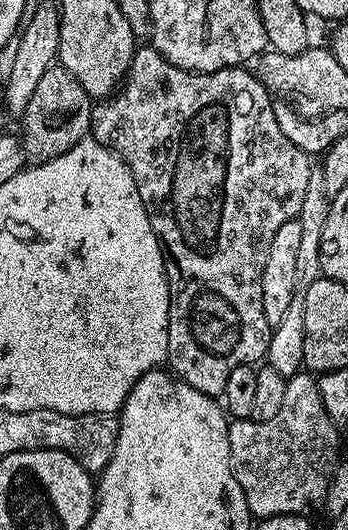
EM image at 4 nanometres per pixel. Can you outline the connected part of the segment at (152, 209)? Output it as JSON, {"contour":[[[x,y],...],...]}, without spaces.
{"contour":[[[152,47],[138,48],[131,59],[129,72],[120,86],[116,96],[98,100],[93,107],[93,124],[91,136],[94,141],[103,143],[117,156],[122,157],[125,166],[135,179],[135,187],[139,191],[139,199],[143,199],[143,207],[151,219],[151,227],[161,240],[165,255],[165,274],[169,280],[169,356],[167,365],[176,376],[180,377],[195,391],[203,391],[203,395],[217,399],[224,394],[227,378],[231,371],[240,365],[253,365],[260,362],[269,352],[269,335],[271,327],[263,315],[263,267],[267,267],[267,251],[271,251],[271,239],[279,232],[283,223],[294,220],[303,207],[303,195],[307,195],[307,183],[314,166],[310,154],[299,151],[275,119],[273,110],[274,98],[261,82],[260,76],[248,73],[245,67],[230,67],[214,73],[192,73],[172,65],[159,51]]]}

